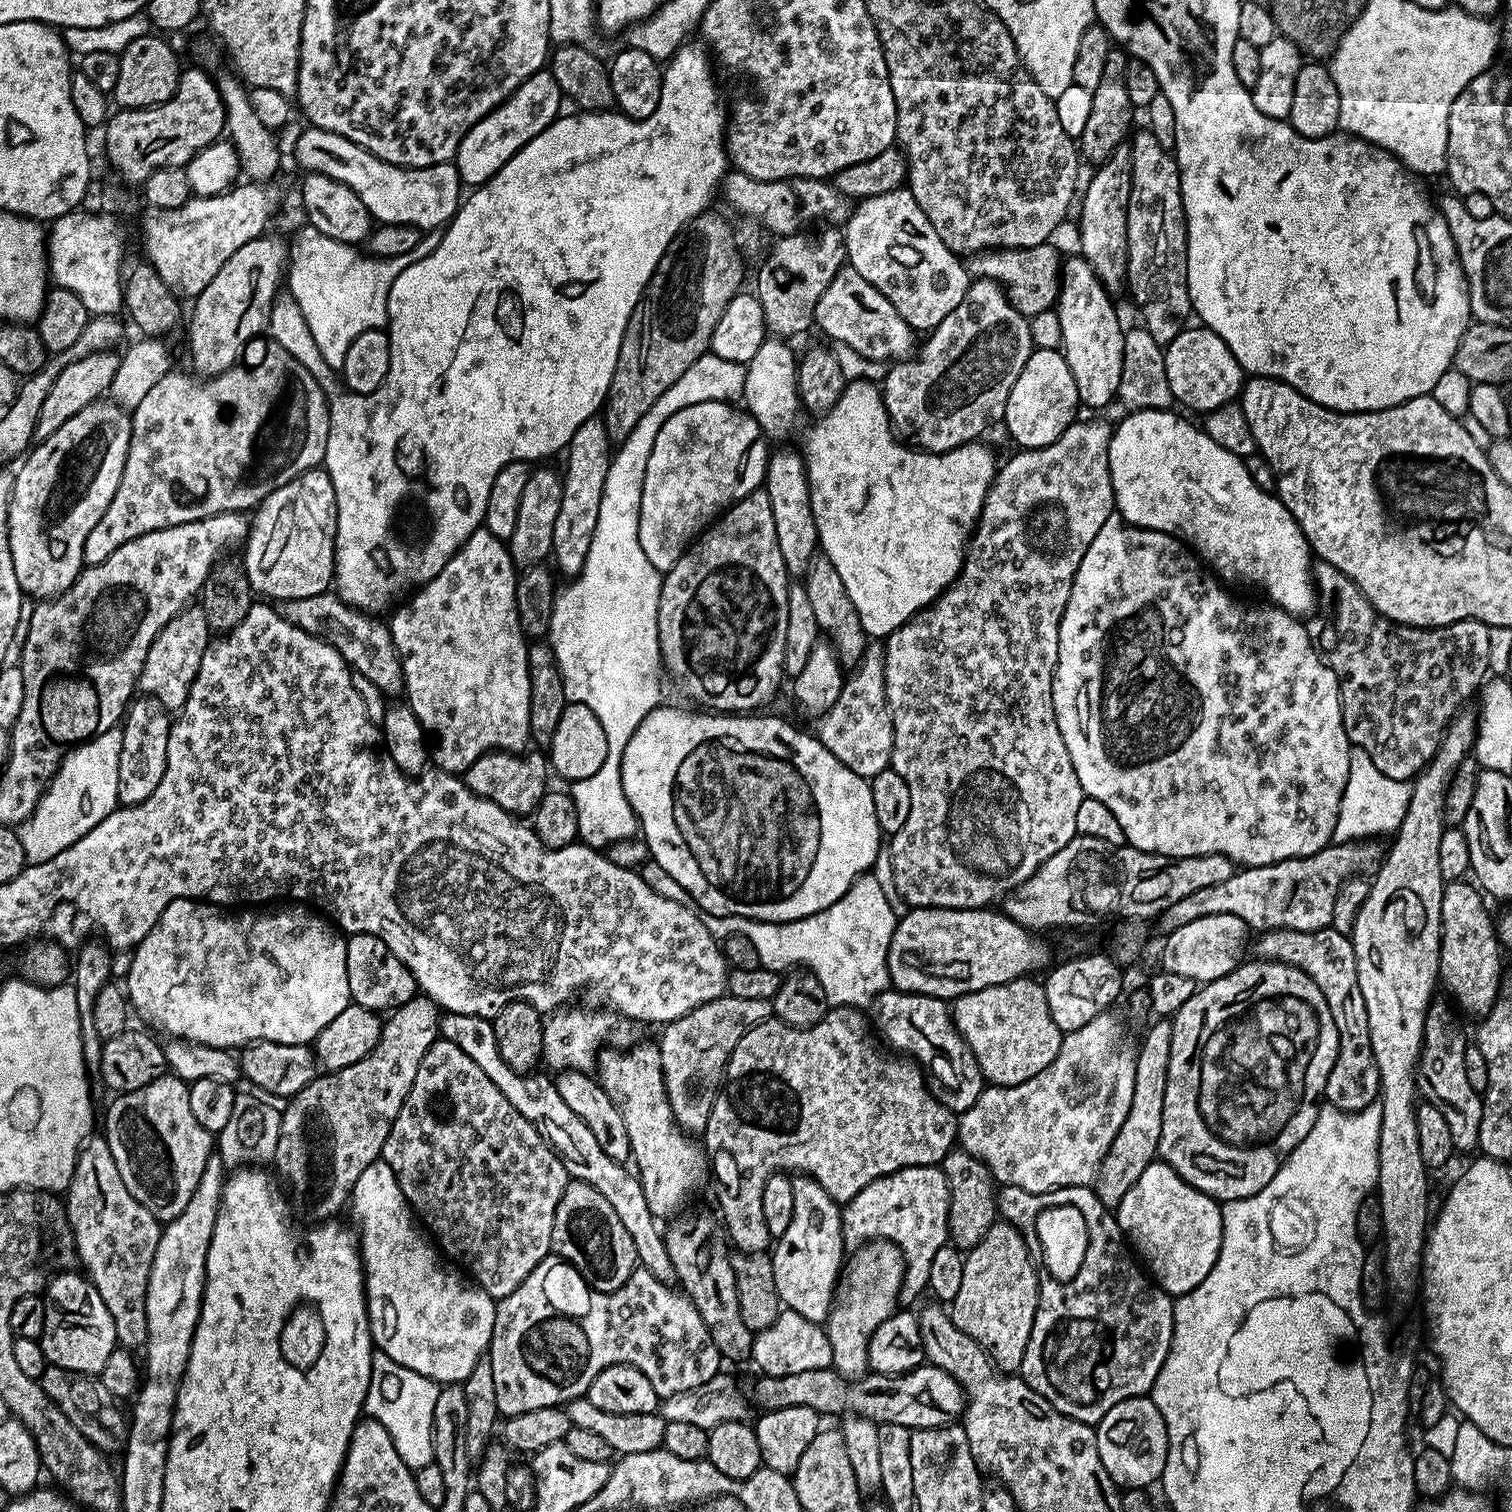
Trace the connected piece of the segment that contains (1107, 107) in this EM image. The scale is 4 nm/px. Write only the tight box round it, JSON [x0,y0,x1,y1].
[1078,46,1134,166]

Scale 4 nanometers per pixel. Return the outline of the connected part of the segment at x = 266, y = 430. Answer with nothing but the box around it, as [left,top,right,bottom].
[84,335,330,565]

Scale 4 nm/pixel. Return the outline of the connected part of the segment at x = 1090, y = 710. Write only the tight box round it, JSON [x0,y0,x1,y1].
[1052,514,1352,868]

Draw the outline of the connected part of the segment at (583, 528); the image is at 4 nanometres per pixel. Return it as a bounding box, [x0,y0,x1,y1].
[552,419,612,578]

